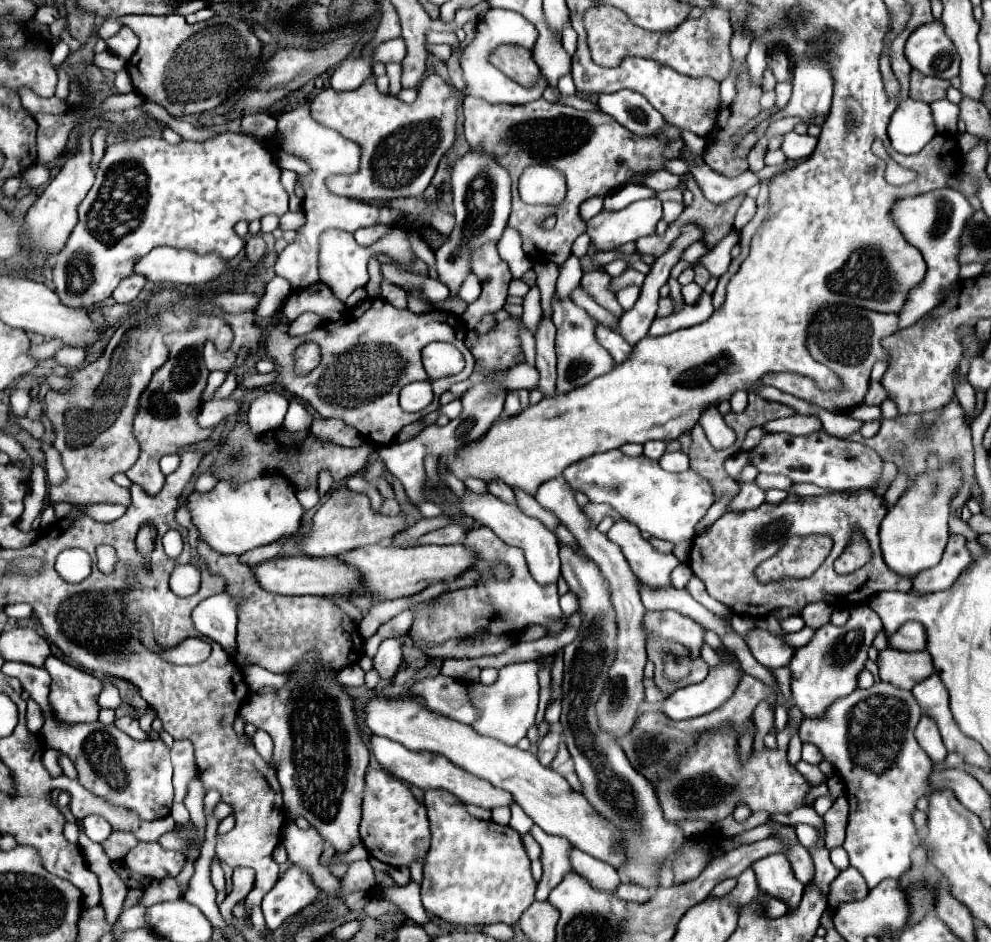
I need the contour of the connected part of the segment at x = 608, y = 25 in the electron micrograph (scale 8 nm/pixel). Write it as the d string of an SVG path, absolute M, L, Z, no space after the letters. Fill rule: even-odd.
M609 5L589 9L583 17L583 25L589 35L589 49L593 53L593 61L601 67L617 67L625 57L645 57L667 65L677 73L689 77L711 77L717 83L727 79L733 67L733 55L729 51L733 29L729 13L721 7L705 9L705 15L701 19L687 19L675 31L667 33L649 33L641 27L633 27L623 11ZM709 37L717 37L719 43L715 47L709 45Z

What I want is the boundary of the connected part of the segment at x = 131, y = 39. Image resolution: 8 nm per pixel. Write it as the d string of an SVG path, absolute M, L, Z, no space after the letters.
M121 27L121 31L117 35L107 39L109 51L113 51L115 55L121 55L123 59L129 59L135 53L137 45L139 45L137 35L131 29L127 29L127 27Z

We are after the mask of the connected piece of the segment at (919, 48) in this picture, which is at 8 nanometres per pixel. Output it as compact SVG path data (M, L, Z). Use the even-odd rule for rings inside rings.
M933 21L921 25L905 45L905 55L913 69L923 75L951 79L959 73L959 53L947 37L943 23Z

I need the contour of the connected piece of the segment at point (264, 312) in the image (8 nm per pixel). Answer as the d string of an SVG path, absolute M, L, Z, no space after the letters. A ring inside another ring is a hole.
M277 275L274 276L266 285L259 307L255 310L256 321L260 322L263 318L272 317L280 305L281 298L288 296L290 290L291 285L286 279Z

